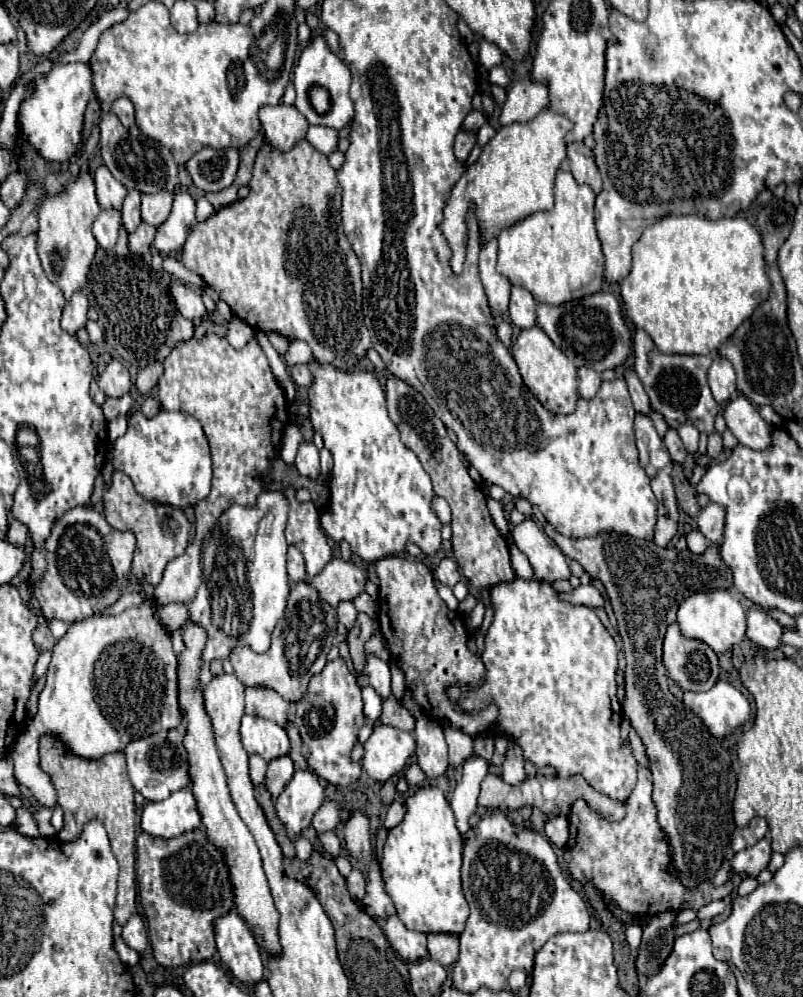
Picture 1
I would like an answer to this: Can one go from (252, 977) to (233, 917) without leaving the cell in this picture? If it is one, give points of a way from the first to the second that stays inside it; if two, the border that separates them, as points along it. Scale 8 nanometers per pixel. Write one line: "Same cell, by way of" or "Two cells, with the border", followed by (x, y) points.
Same cell, by way of (255, 956), (237, 944)

